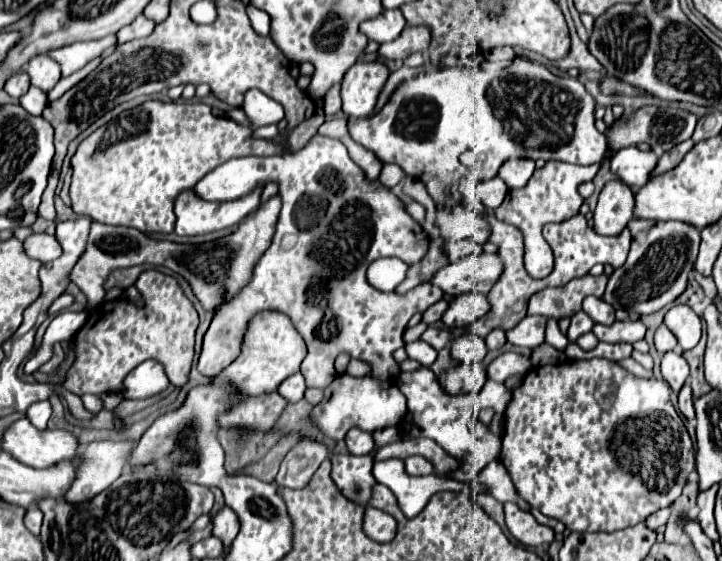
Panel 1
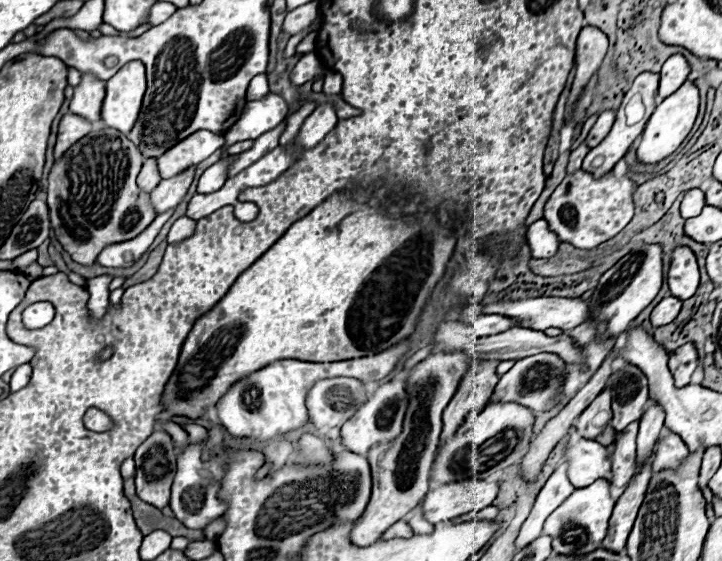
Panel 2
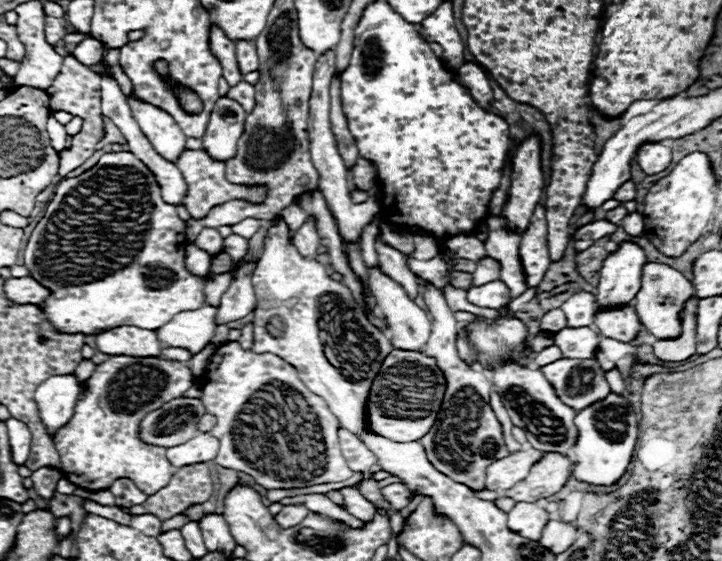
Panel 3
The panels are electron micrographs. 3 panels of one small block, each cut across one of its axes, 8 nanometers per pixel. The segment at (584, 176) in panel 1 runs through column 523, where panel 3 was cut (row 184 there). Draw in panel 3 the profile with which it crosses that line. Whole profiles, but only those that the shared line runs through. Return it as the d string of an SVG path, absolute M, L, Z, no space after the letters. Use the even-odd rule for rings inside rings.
M186 150L184 154L180 154L180 158L174 162L176 168L180 168L186 184L188 184L188 194L184 196L184 206L188 210L188 214L194 218L194 220L202 220L206 218L206 214L214 208L214 206L220 206L228 200L236 200L236 198L244 198L244 200L252 200L252 202L260 202L264 200L266 196L266 190L260 188L260 186L254 186L254 188L244 188L244 186L236 186L236 184L230 184L226 180L226 174L224 174L224 162L220 160L212 160L206 150Z

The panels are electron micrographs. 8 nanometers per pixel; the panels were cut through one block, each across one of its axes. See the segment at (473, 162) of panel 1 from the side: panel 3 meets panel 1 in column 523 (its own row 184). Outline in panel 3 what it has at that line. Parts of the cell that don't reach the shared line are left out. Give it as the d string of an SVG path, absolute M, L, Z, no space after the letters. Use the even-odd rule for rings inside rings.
M108 152L98 160L98 164L94 168L90 168L82 176L66 178L66 180L58 182L54 198L46 206L44 218L36 224L36 228L32 230L32 234L28 238L28 244L24 248L24 266L26 266L28 274L36 282L40 282L44 288L50 290L50 295L40 304L40 308L44 310L46 320L58 332L98 336L100 332L106 332L106 330L112 330L112 328L118 328L118 326L136 326L136 328L144 328L144 330L156 330L156 328L164 326L168 320L172 320L176 314L180 314L184 310L196 310L198 306L202 306L202 300L204 300L204 280L194 278L192 274L188 274L188 270L184 266L184 242L186 242L186 238L184 238L184 220L178 218L174 206L170 206L170 204L166 204L162 200L160 186L158 186L154 174L132 152ZM86 190L94 190L96 194L94 196L78 194L78 192L86 192Z

